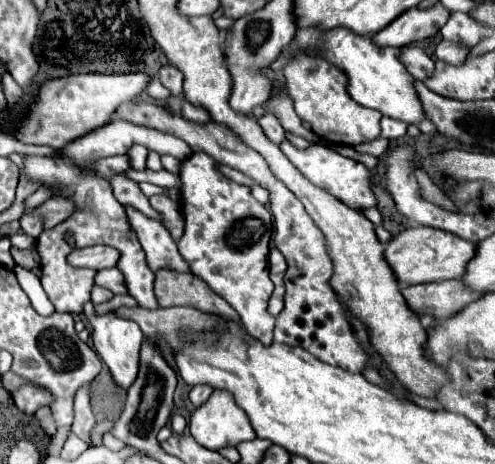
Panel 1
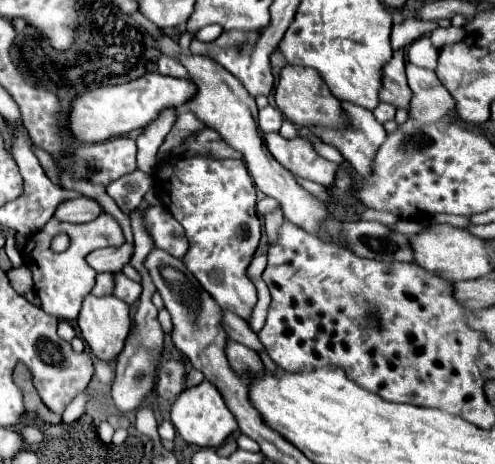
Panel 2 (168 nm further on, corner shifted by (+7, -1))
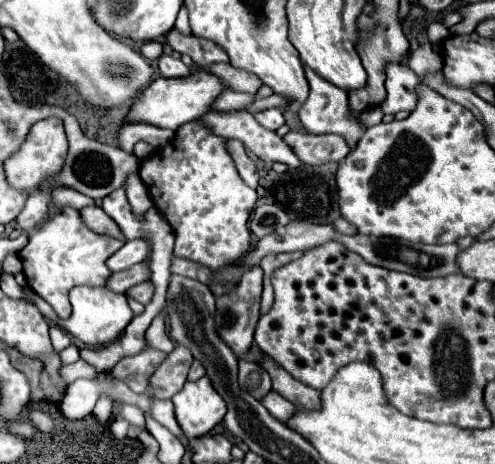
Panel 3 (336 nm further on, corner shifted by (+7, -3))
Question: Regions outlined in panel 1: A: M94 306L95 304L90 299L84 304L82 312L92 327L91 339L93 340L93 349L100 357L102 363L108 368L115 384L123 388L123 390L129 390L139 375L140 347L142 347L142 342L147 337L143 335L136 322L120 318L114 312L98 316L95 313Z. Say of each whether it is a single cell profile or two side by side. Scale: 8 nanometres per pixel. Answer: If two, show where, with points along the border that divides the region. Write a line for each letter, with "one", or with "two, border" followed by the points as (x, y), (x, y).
A: one

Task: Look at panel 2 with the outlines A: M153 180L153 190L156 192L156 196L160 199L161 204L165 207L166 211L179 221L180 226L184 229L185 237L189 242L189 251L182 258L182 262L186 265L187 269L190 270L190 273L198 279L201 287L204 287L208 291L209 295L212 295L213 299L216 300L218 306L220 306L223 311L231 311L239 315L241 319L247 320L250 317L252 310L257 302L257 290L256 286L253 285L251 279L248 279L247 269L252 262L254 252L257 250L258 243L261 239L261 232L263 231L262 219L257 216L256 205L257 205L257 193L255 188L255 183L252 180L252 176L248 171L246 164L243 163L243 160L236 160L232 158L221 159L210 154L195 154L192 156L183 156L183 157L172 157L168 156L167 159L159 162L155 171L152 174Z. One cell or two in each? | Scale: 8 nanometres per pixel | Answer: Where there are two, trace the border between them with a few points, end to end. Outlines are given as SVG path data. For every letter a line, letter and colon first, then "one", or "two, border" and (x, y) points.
A: one

